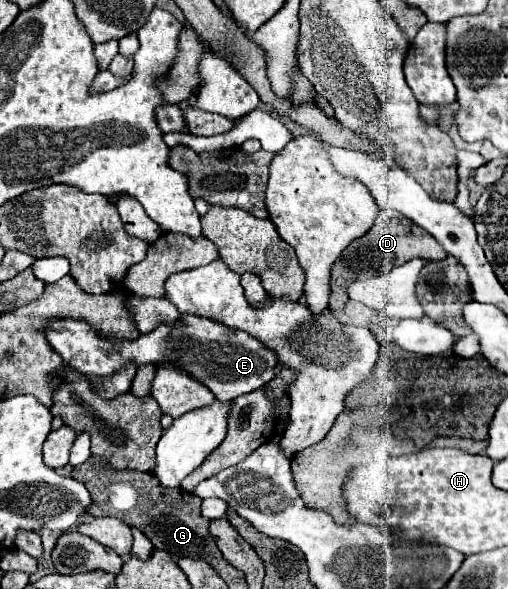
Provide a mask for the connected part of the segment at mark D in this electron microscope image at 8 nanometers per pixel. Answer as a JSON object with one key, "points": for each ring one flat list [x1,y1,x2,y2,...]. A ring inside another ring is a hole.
{"points":[[379,212,379,218,375,220,373,228,361,236,359,240,351,242,351,246,347,246,347,250,343,250,339,262,335,262,333,272,331,272,331,302,329,302,329,310,343,310,345,304,349,302,347,296,347,286,355,280,365,280,371,276,377,276,381,272,387,272,391,266,401,266,413,258,423,258,423,260,443,260,447,256,447,252,441,248,441,244,431,238,431,234,427,234,425,230,419,230,417,226,413,226,411,220,403,218,397,212]]}

